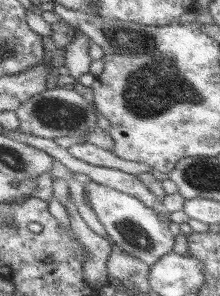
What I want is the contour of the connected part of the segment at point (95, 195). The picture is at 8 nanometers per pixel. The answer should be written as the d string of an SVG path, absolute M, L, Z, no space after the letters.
M91 182L84 186L84 197L89 201L88 206L96 213L100 224L104 226L108 239L128 254L152 265L173 252L176 229L169 215L162 216L140 200L97 183Z

